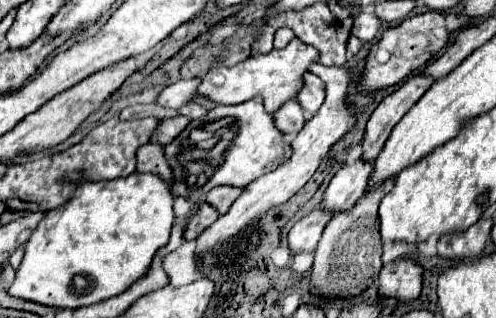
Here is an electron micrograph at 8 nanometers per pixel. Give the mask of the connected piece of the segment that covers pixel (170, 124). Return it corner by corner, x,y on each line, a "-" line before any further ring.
173,117
173,119
163,119
163,123
159,123
159,131
155,131
155,135
151,135
151,141
157,141
161,145
171,143
187,125
189,125
189,117

